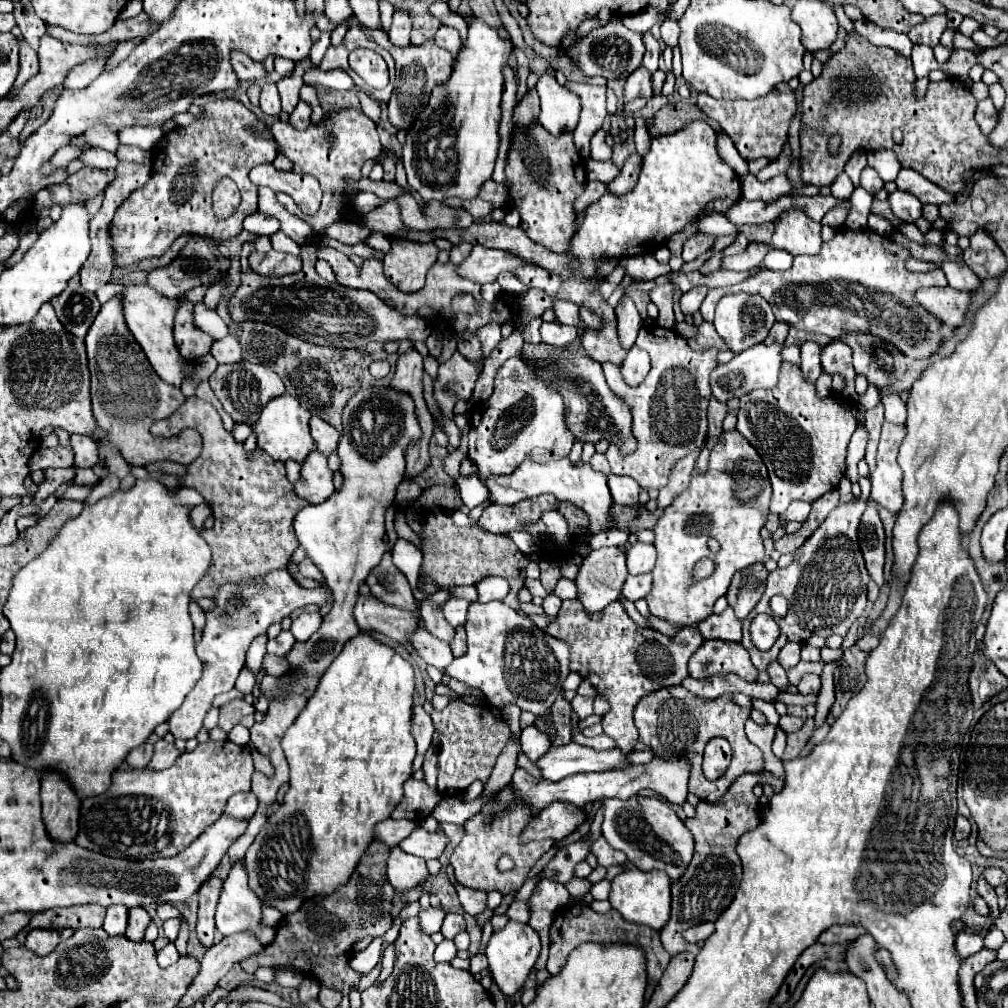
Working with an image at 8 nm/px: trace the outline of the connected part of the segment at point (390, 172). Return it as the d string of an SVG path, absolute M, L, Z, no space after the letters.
M384 149L382 153L388 153L390 157L386 157L384 161L382 161L382 167L384 167L384 179L386 181L394 181L394 169L396 169L396 157L394 157L394 153L390 153L388 149Z

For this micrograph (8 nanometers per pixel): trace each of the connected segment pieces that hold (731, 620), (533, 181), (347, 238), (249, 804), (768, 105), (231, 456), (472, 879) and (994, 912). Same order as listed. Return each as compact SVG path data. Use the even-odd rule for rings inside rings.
M726 607L720 615L710 615L698 623L698 629L704 639L722 639L722 641L740 641L742 623L736 619L732 607Z
M534 89L528 91L528 95L518 103L514 111L514 123L516 129L504 183L508 187L508 201L520 211L526 235L534 243L540 243L556 253L566 253L578 229L574 201L584 193L586 187L586 173L582 169L584 161L574 147L572 133L550 137L550 133L542 129L538 123L538 95Z
M341 221L324 229L323 235L328 235L346 245L354 245L364 240L371 231L364 225Z
M252 791L248 793L234 793L230 799L228 799L228 805L226 805L226 815L232 815L232 817L242 817L242 819L250 819L258 809L258 799Z
M788 83L776 85L766 97L758 97L754 101L718 101L710 95L698 95L700 111L704 111L710 119L714 119L734 141L738 153L744 161L754 161L766 157L768 161L776 161L782 153L784 145L788 143L788 129L790 121L798 111L796 95L788 87Z
M190 397L166 421L158 421L152 427L152 435L174 437L186 427L200 433L204 447L200 457L188 465L188 473L180 479L180 483L186 487L196 487L212 507L216 519L212 529L200 531L212 549L212 563L202 581L198 581L198 585L192 589L192 599L196 601L200 597L212 597L218 585L230 581L254 581L270 569L286 567L288 559L298 547L292 519L306 505L306 501L294 497L292 483L286 481L284 463L274 461L268 453L262 453L262 449L248 455L242 443L236 443L234 437L226 433L216 409L198 397Z
M510 787L502 789L494 799L490 799L488 805L484 807L484 811L480 815L472 817L464 825L466 835L450 857L450 865L454 869L456 881L464 887L480 889L480 891L498 889L500 893L510 893L514 889L520 889L522 883L526 881L526 875L532 869L532 865L552 847L552 841L532 841L530 845L518 845L518 833L522 831L522 825L526 825L526 821L530 821L530 817L534 817L532 809L526 803L514 801ZM510 805L512 805L512 809L508 809ZM486 813L492 815L490 825L486 825ZM502 855L512 857L512 861L514 861L512 871L506 871L506 873L498 871L496 863Z
M982 877L976 881L976 893L988 903L988 907L990 907L990 925L994 925L996 923L996 917L1000 915L1000 911L998 911L998 897L996 897L996 893L994 893L994 887L992 885L988 885Z

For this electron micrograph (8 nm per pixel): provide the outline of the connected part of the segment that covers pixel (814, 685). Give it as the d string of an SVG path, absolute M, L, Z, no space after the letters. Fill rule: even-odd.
M804 675L800 685L798 685L798 691L802 695L808 695L808 693L818 695L818 691L820 691L820 677L818 675Z

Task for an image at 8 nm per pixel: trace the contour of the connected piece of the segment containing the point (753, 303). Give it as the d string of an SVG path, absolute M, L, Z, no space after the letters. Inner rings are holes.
M748 293L724 295L716 307L716 317L714 317L716 331L732 353L742 353L748 347L760 345L768 337L768 331L774 325L774 321L776 319L768 301L762 299L760 295L748 295Z

